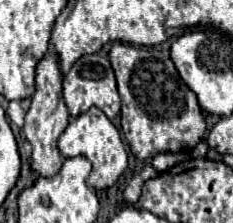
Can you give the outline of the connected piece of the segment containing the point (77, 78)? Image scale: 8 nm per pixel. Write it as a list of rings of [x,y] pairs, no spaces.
[[[93,53],[93,55],[83,55],[79,61],[75,61],[71,71],[63,77],[63,99],[65,99],[65,105],[71,113],[71,117],[77,117],[95,105],[109,119],[113,119],[119,113],[121,103],[119,103],[119,93],[117,93],[115,75],[113,75],[109,57]]]

